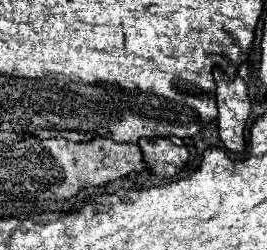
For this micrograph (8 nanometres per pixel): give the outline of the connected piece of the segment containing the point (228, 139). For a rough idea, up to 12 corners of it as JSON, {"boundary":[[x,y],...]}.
{"boundary":[[215,68],[219,136],[245,152],[251,112],[247,86]]}

